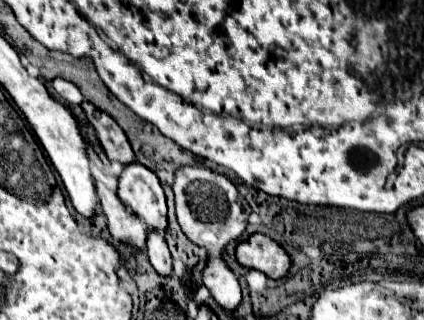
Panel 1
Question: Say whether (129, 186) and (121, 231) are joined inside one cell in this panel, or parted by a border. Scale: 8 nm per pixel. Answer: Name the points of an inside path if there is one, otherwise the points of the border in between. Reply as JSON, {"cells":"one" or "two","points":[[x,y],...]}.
{"cells":"two","points":[[117,191],[122,203],[129,207],[130,211],[134,212],[134,215],[143,219],[149,230]]}

